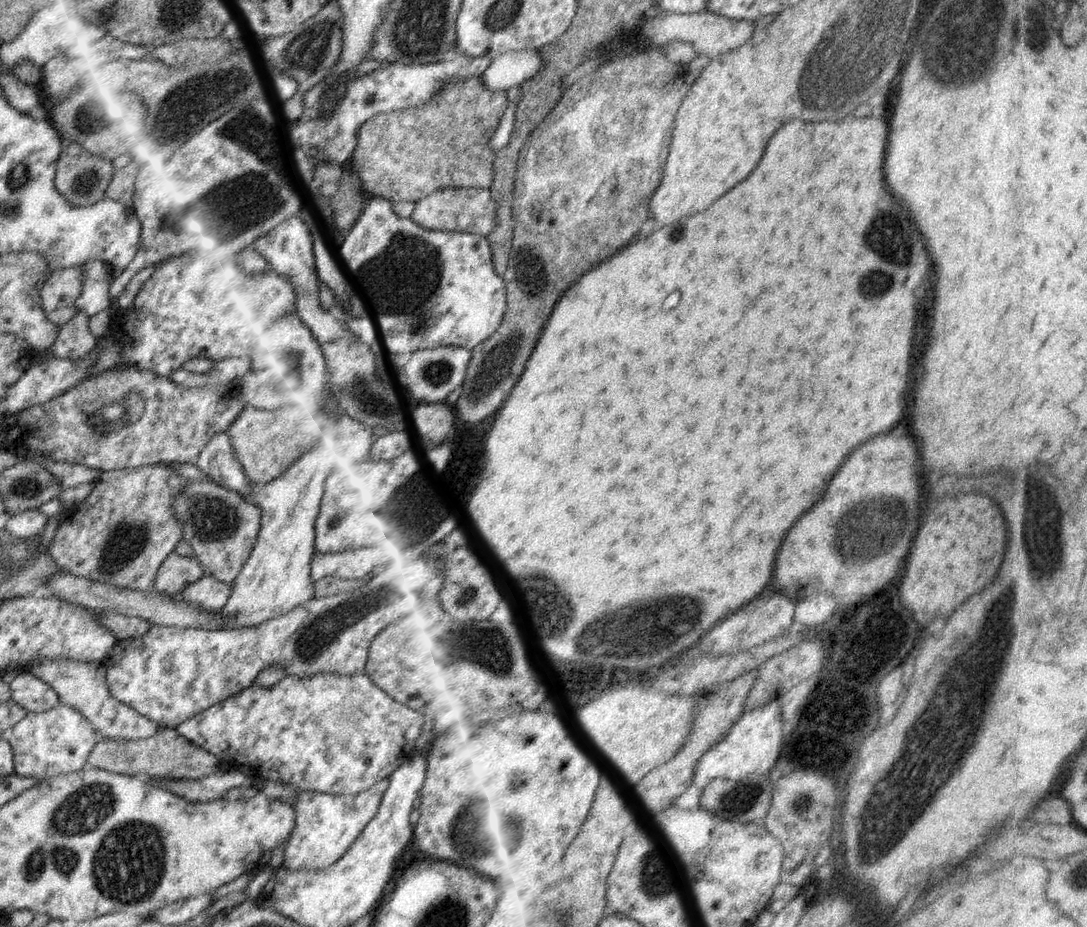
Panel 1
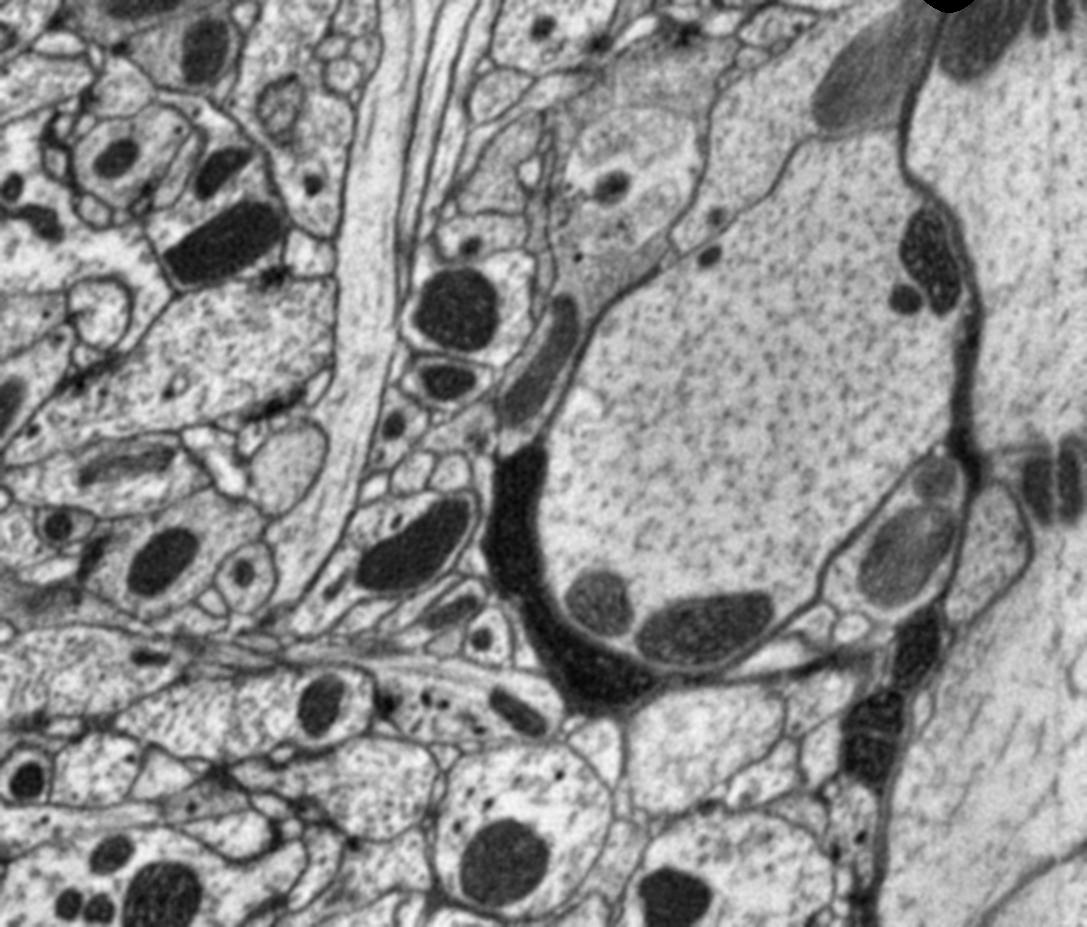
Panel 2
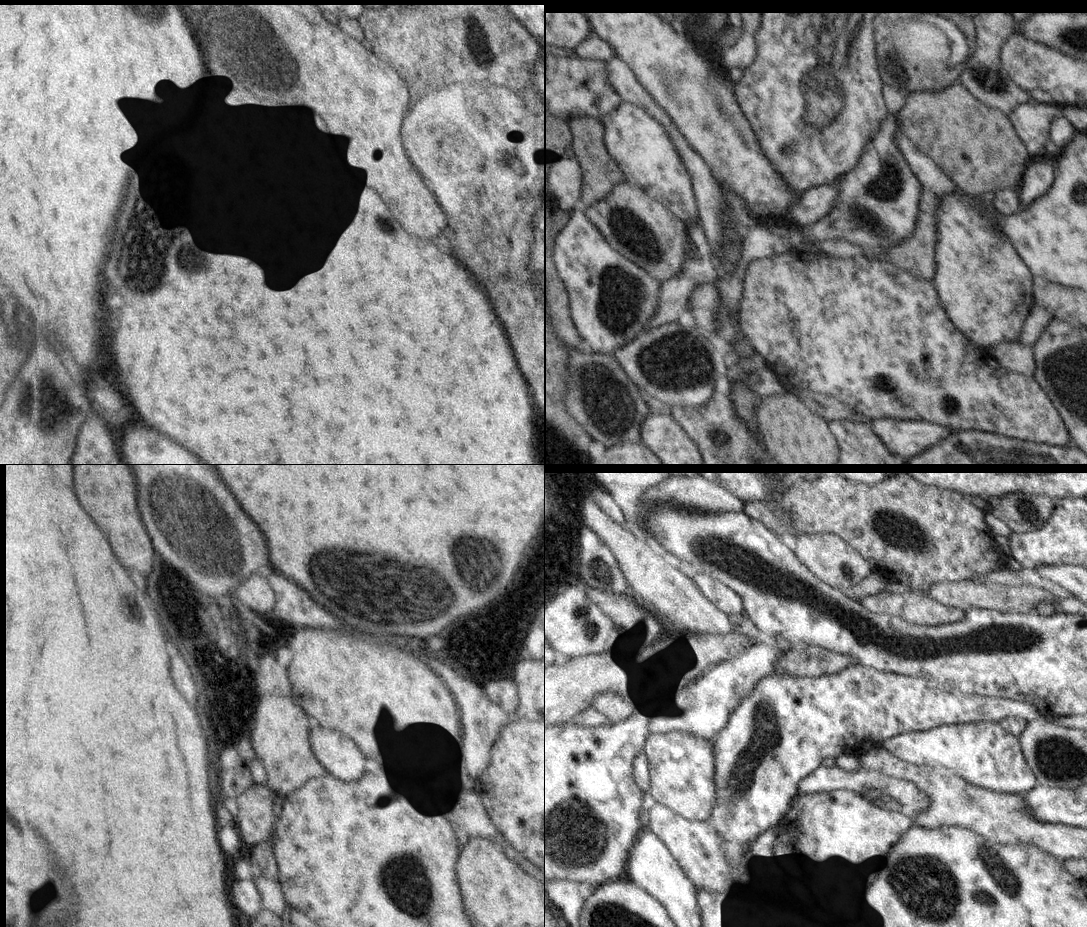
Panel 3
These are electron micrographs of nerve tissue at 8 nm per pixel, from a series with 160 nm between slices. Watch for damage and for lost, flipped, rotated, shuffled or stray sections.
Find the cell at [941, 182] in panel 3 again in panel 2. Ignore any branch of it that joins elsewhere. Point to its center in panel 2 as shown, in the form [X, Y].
[12, 230]

